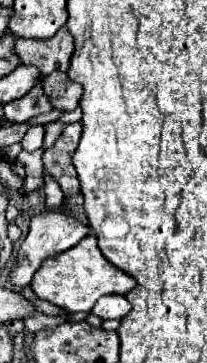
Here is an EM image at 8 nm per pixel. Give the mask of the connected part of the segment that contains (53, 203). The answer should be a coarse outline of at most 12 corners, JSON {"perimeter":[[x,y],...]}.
{"perimeter":[[43,173],[47,207],[63,203],[63,193],[49,173]]}

